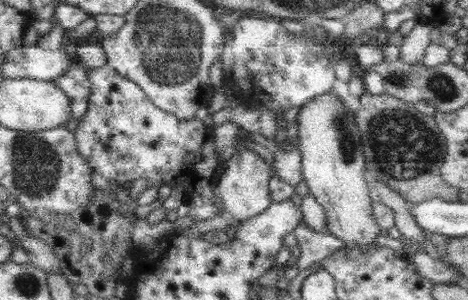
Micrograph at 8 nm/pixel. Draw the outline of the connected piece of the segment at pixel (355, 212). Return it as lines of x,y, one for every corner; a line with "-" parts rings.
330,92
312,98
301,106
298,121
305,183
327,215
327,226
323,231
335,235
347,247
369,249
382,229
376,223
366,185
367,159
357,118
338,95

